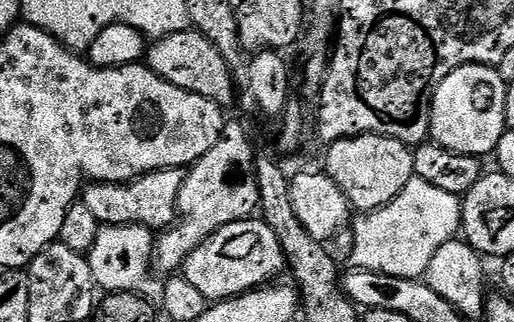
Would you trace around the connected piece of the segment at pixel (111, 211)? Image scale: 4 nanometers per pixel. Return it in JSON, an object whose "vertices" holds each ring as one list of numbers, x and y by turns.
{"vertices":[[162,168,159,172,147,172,145,176,137,176,126,184,92,182,83,189,82,203,94,214,94,218,98,218,101,226,139,226,153,230,171,228,178,219,178,194,184,185,185,175,183,168]]}

